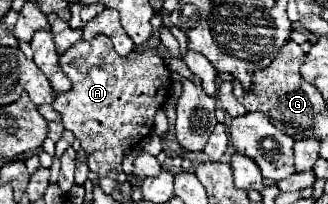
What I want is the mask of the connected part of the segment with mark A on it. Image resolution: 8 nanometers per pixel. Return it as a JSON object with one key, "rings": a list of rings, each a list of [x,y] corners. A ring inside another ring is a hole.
{"rings":[[[98,34],[94,40],[78,40],[60,56],[60,68],[70,78],[72,88],[68,92],[60,92],[54,98],[54,110],[62,114],[62,124],[66,130],[74,132],[74,136],[82,142],[82,148],[88,154],[90,172],[98,174],[100,178],[112,178],[116,182],[126,182],[126,174],[122,172],[122,156],[126,150],[140,144],[142,138],[152,134],[154,114],[158,108],[164,106],[166,96],[170,92],[170,70],[166,68],[164,60],[156,56],[156,50],[140,50],[130,52],[128,56],[118,56],[112,48],[110,38]]]}

